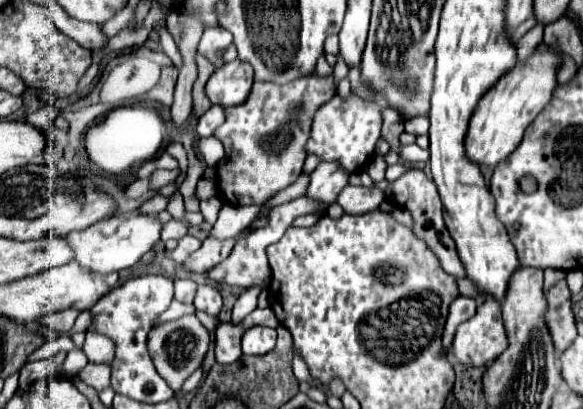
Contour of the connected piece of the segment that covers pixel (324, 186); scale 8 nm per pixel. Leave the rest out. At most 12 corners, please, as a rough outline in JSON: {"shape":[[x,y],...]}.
{"shape":[[321,162],[307,196],[333,204],[349,184],[347,170]]}

